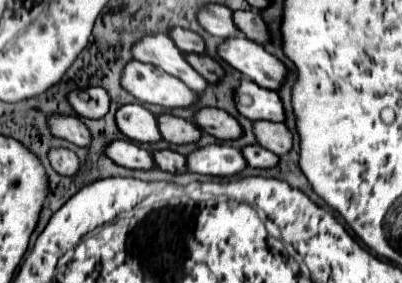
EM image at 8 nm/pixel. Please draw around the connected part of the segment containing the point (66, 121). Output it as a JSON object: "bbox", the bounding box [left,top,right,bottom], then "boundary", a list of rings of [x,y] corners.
{"bbox":[50,116,90,146],"boundary":[[[50,116],[50,130],[54,136],[64,138],[76,146],[90,146],[90,130],[78,116]]]}

